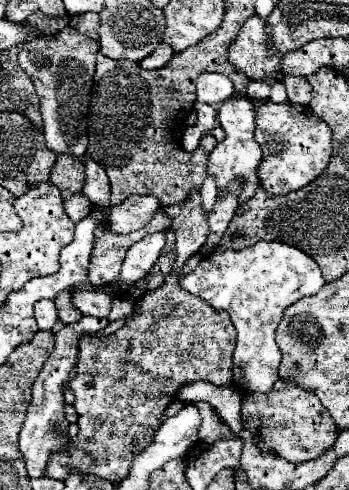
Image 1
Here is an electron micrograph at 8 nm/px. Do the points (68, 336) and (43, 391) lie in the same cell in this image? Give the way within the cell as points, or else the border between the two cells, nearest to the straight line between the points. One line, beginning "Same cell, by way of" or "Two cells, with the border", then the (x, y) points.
Same cell, by way of (39, 383)

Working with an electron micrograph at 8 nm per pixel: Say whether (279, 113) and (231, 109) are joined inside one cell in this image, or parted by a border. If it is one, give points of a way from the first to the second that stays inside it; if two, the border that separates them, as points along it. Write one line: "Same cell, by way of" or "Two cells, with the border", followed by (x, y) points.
Two cells, with the border (247, 98), (255, 108), (254, 138), (261, 146), (262, 151), (262, 159), (259, 167), (257, 167), (260, 186)

